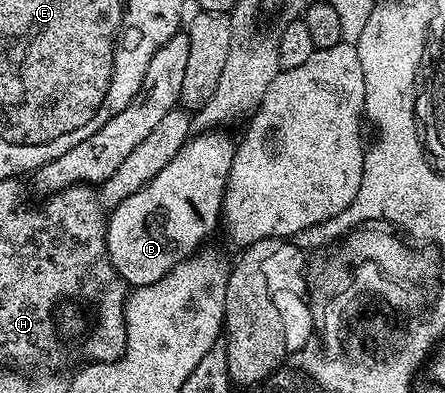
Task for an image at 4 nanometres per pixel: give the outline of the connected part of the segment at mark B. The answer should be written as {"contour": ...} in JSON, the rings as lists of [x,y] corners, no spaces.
{"contour":[[[218,133],[191,137],[145,188],[109,211],[106,257],[127,287],[156,284],[184,259],[193,258],[207,245],[206,237],[219,229],[236,142]]]}

